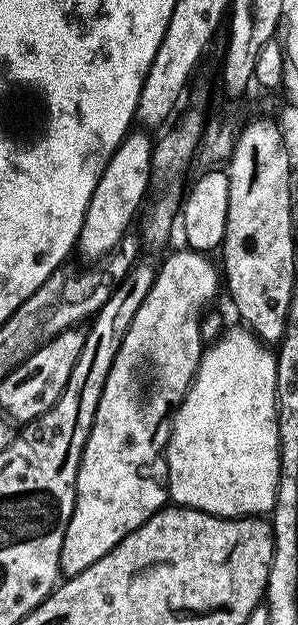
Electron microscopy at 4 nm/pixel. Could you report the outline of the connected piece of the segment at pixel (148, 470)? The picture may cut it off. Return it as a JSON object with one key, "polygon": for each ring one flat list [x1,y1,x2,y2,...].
{"polygon":[[186,251,187,253,175,253,172,257,167,257,158,266,155,281,148,294,145,295,144,301,137,308,137,313,131,320,131,326,127,329,125,339,121,343,121,347,117,351,117,355,111,364,109,375,105,379,105,387,101,391,101,399,99,406,95,412,95,422,91,424,91,434,87,440,87,446,83,448,83,457,79,461,79,474,75,480,75,506,73,507,73,515,69,519,69,527,65,531,65,539,61,543,61,555,59,556,59,567,64,578,76,577,81,571,85,571,85,567,89,567,93,563,97,563,97,559,101,559,109,551,113,551,113,547,117,547,117,543,121,543,121,539,125,539,125,535,129,535,137,527,141,527,141,523,145,523,151,516,168,504,169,494,167,492,167,463,164,457,164,450,167,447,167,441,171,438,171,420,176,409,185,399,185,395,191,390,191,385,195,381,195,374,199,372,199,360,203,358,203,350,205,348,204,341,199,334,199,325,203,321,203,316,207,308,206,305,216,300,215,292,221,289,221,273,215,265,210,261,210,256,204,255,199,251]]}

